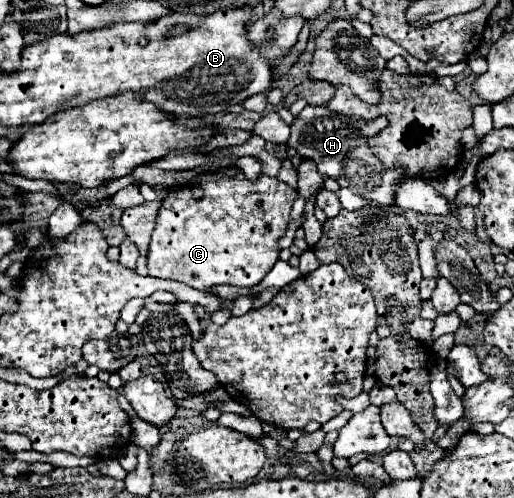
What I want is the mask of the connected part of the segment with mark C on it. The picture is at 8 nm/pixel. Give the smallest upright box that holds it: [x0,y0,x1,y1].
[147,168,297,292]

